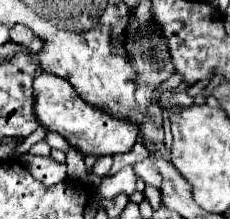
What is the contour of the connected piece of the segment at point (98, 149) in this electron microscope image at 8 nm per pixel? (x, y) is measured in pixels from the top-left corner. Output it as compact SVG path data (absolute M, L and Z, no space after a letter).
M40 73L34 79L34 113L42 127L60 133L72 147L76 147L84 155L100 157L128 153L138 139L136 123L114 119L104 111L90 107L86 101L80 99L76 89L66 79L54 77L50 73Z

